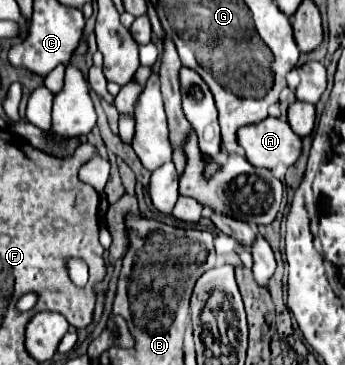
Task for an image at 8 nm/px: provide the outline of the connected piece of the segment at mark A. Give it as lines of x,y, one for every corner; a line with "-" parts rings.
266,117
254,125
238,129
238,145
254,167
274,169
278,165
294,165
302,151
300,137
286,125
286,121

